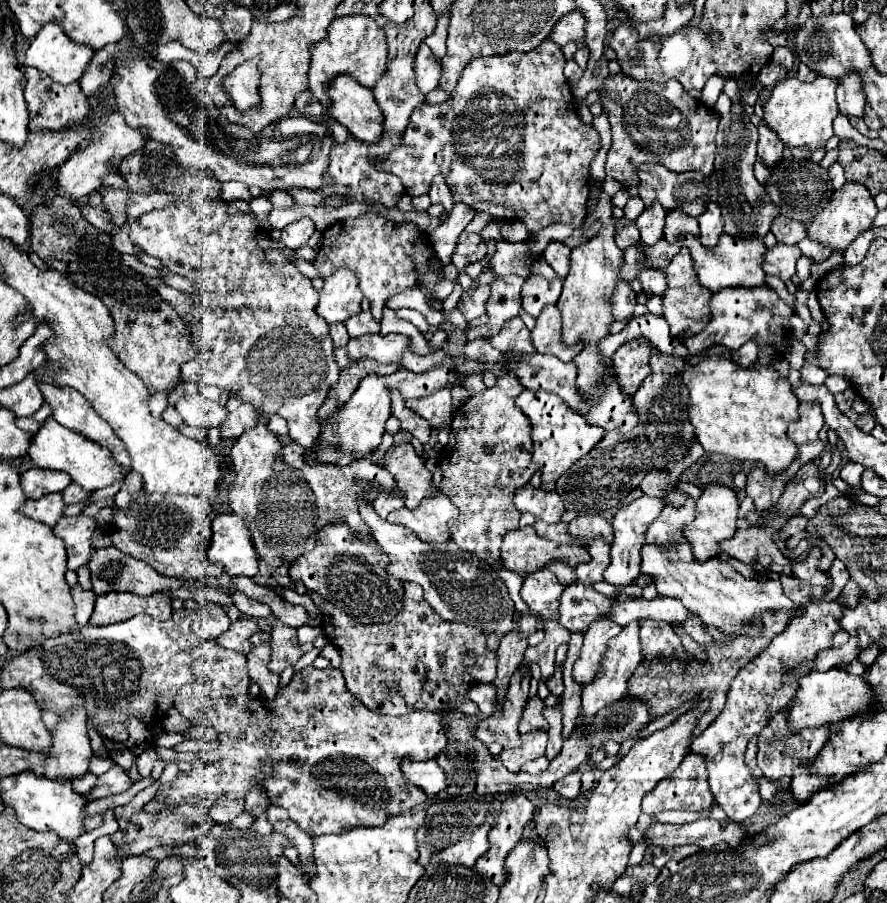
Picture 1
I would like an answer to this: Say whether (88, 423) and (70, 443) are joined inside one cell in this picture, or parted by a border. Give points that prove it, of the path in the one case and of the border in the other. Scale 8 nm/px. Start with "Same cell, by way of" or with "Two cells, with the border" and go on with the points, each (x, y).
Two cells, with the border (54, 420), (75, 433), (83, 434), (83, 437), (89, 438), (92, 442), (101, 444), (104, 448)

